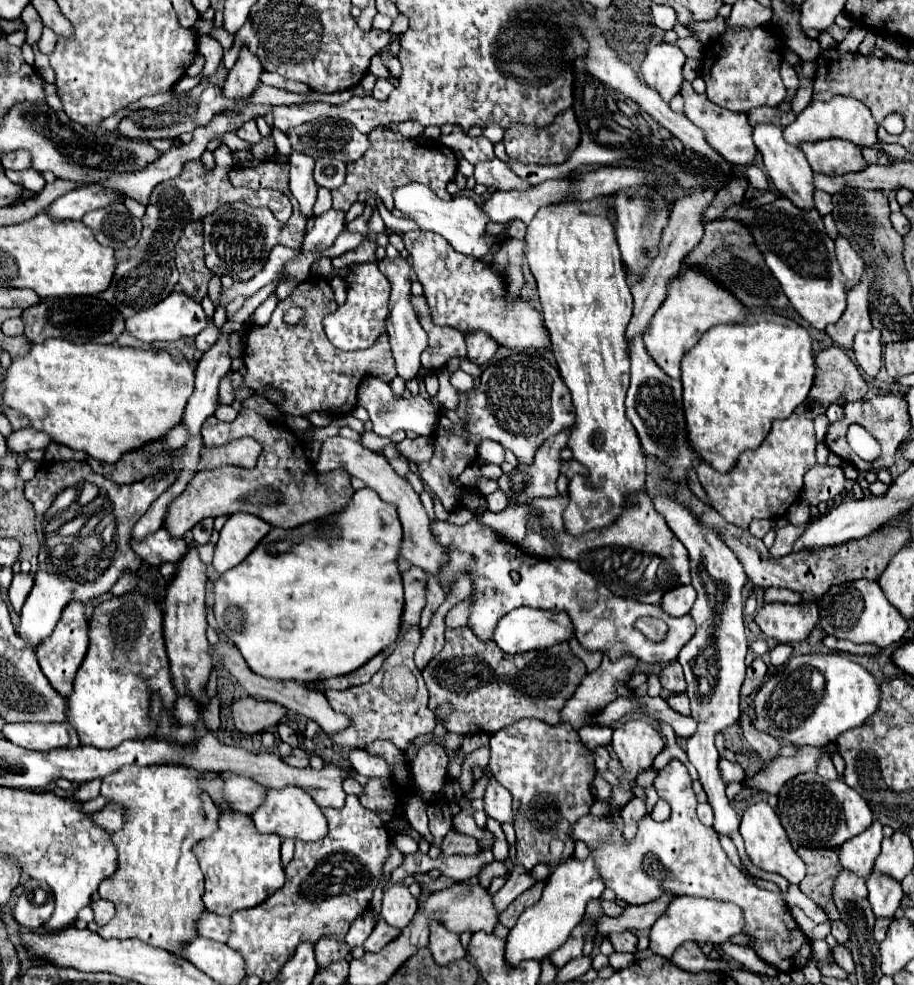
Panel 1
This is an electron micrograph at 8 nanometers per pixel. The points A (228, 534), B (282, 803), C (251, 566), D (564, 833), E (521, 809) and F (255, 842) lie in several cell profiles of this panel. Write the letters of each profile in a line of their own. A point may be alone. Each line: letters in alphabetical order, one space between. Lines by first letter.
A
B
C
D E
F

